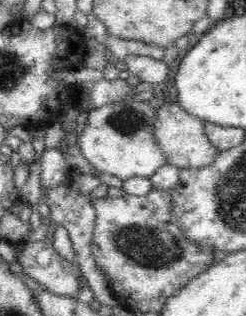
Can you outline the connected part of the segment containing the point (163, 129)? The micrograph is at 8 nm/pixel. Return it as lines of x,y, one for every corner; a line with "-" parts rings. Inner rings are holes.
169,103
161,106
155,119
154,136
162,152
167,155
167,162
178,169
199,168
215,162
220,151
211,145
205,133
205,122
188,114
179,104

